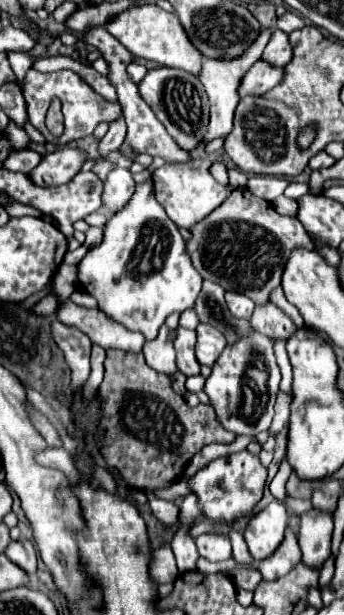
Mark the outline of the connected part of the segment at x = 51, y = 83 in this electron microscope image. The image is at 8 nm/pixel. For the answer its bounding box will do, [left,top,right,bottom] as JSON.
[23,69,122,145]

